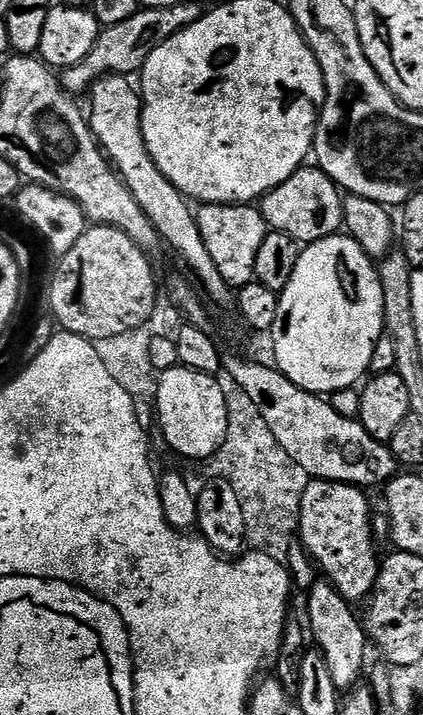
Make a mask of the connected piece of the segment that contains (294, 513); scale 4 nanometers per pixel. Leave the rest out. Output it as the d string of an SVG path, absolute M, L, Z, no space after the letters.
M223 371L216 376L216 381L226 398L228 425L226 438L214 457L215 475L230 482L234 494L238 494L242 518L246 518L247 543L255 551L274 558L274 562L287 565L292 547L298 544L302 494L306 494L310 477L292 462L282 446L278 446L278 438L274 438L270 426L266 426L262 414L258 414L258 406L254 406L246 390Z

